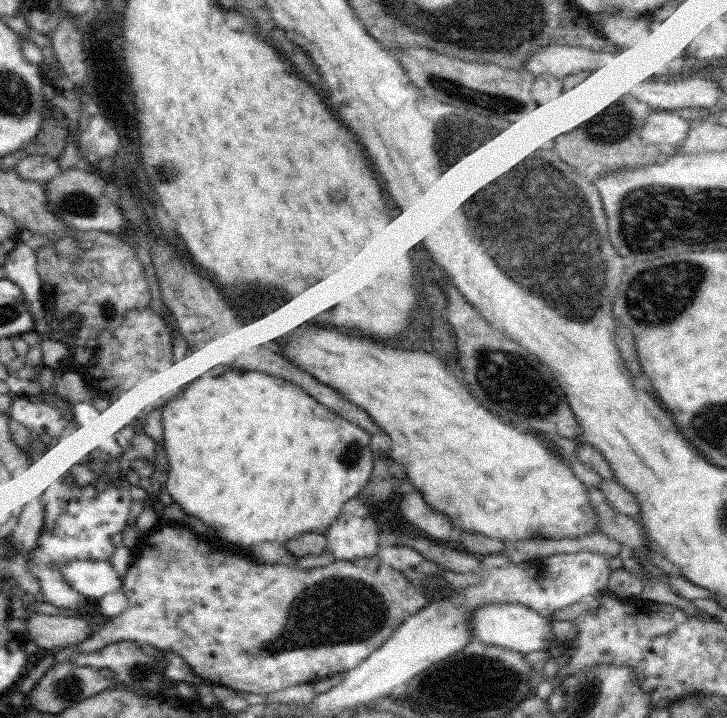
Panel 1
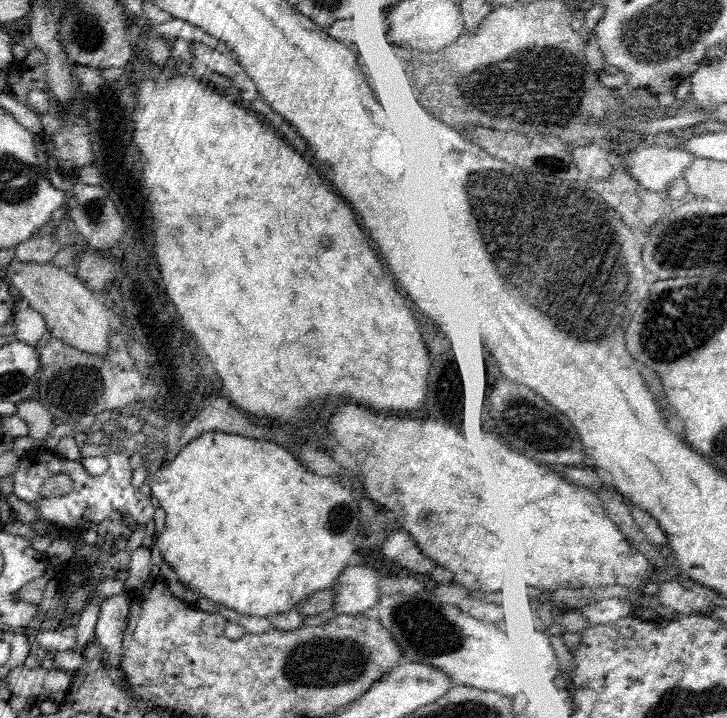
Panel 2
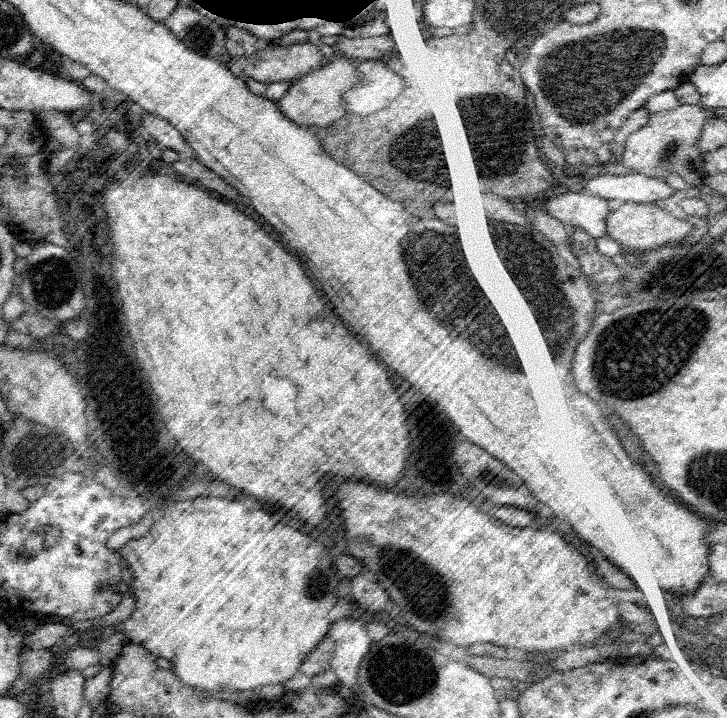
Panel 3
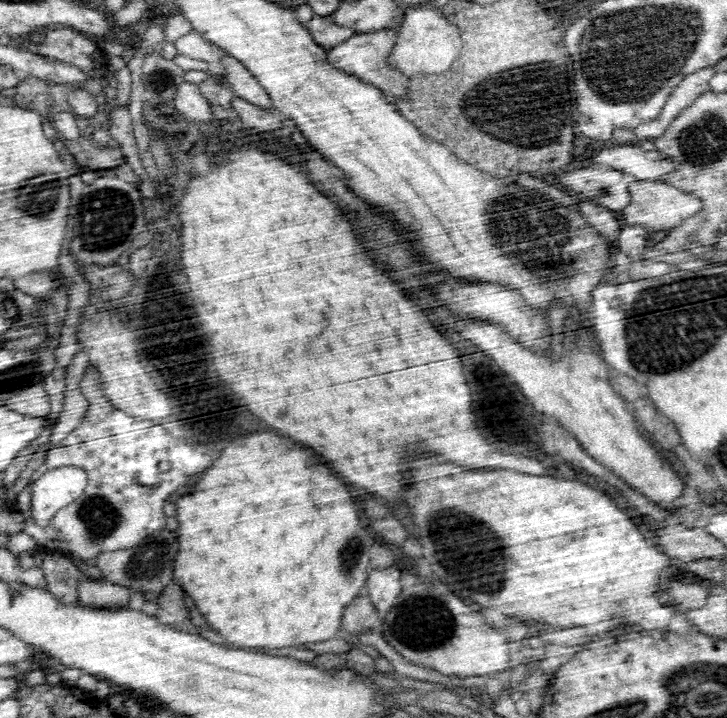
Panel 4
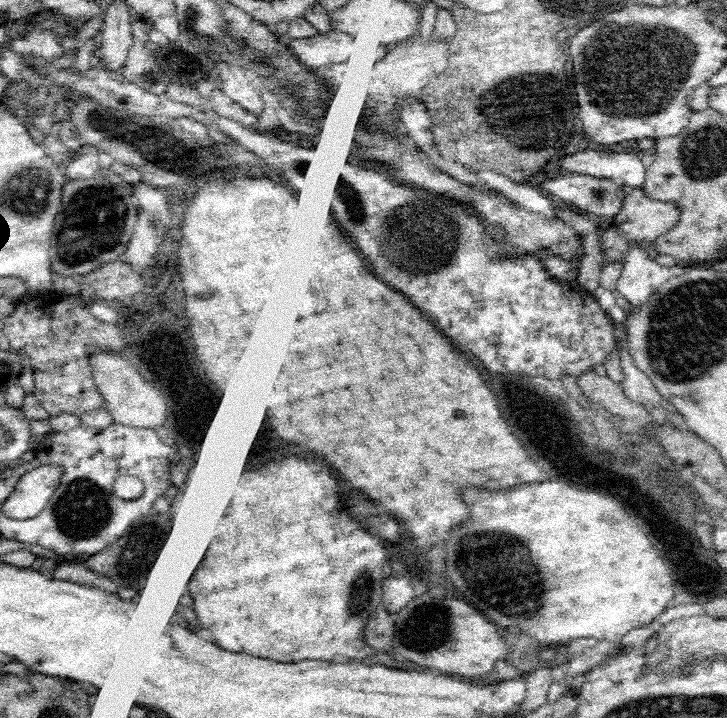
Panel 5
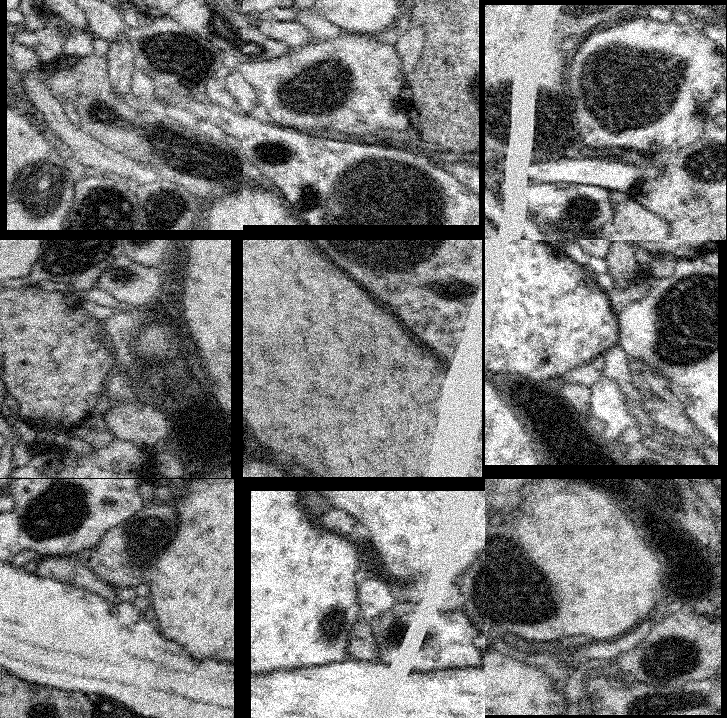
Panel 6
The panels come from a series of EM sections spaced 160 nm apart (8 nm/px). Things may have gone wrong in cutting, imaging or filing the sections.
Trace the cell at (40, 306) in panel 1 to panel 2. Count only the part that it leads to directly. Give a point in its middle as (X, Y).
(30, 326)

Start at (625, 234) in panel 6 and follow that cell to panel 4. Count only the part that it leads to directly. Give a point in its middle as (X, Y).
(658, 207)

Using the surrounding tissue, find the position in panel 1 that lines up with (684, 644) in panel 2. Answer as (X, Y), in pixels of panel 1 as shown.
(658, 616)

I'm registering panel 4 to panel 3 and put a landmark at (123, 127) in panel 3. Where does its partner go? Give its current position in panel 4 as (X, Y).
(191, 61)

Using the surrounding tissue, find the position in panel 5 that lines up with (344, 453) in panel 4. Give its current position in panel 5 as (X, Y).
(363, 460)

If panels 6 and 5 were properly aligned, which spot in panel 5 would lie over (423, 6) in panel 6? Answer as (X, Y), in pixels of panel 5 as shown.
(446, 25)

